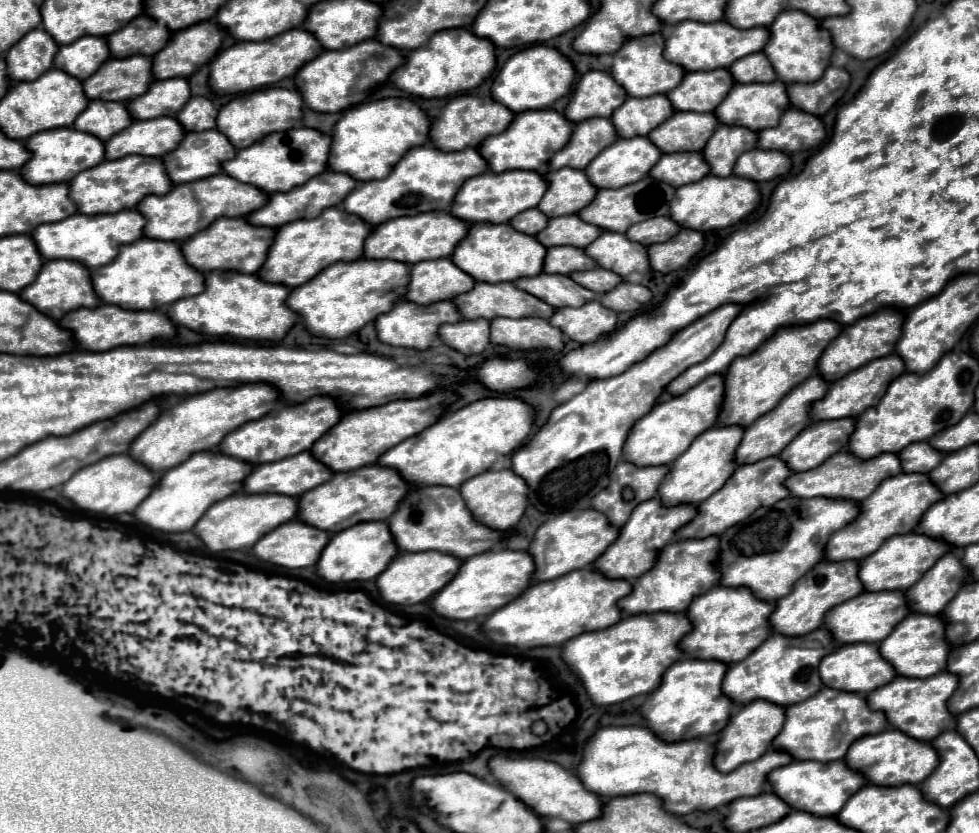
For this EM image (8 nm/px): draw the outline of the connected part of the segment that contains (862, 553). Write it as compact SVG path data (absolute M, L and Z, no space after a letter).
M899 473L881 483L881 487L867 499L861 501L861 515L849 523L845 529L831 535L825 559L827 561L845 561L845 559L865 559L877 551L889 537L911 533L917 529L925 511L941 501L945 493L929 479L925 473Z

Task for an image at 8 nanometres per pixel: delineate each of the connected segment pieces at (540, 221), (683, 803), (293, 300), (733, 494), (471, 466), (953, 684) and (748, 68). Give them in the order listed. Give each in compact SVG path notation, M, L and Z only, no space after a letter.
M529 209L529 211L523 211L521 215L513 217L509 221L517 231L521 233L527 233L527 235L537 235L539 231L543 231L549 223L549 217L545 213L541 213L539 209Z
M601 727L585 745L583 761L579 765L579 779L585 783L585 787L589 787L589 791L601 795L603 799L653 793L663 799L669 813L689 815L695 811L725 807L741 797L761 795L769 771L793 761L789 753L771 749L753 763L743 763L731 773L721 773L713 767L715 751L717 745L709 739L669 743L649 727Z
M361 257L361 259L349 261L349 263L335 263L333 267L327 267L325 271L321 271L321 275L317 275L309 283L295 287L289 293L287 305L305 319L305 325L313 335L321 335L327 339L345 339L351 333L359 331L365 323L375 321L385 311L391 311L395 307L395 303L405 297L407 285L409 285L409 265L407 263L397 263L393 259L365 259L365 257Z
M781 457L763 459L761 463L739 465L737 471L725 483L723 489L719 489L709 499L705 499L705 501L699 503L697 517L691 523L687 523L685 527L681 527L677 531L677 535L679 537L691 537L691 539L693 537L695 539L703 539L703 537L709 537L709 535L721 535L729 527L745 521L759 507L769 507L769 505L773 505L773 503L789 497L789 489L785 487L785 479L789 479L791 473L793 471L789 469L789 465Z
M485 397L461 407L425 431L405 439L389 449L377 463L397 469L403 479L415 485L449 485L459 487L465 479L487 471L497 455L509 455L531 435L537 411L521 397Z
M949 671L937 673L933 677L925 677L925 679L913 679L913 677L899 675L885 687L871 691L867 695L867 703L871 709L883 711L895 729L919 741L933 741L937 739L937 735L945 731L953 731L957 727L957 721L955 721L957 717L947 707L953 691L957 691L957 683L959 683L957 675Z
M763 51L751 53L745 59L739 59L729 67L737 83L773 83L777 73L773 71L767 55Z

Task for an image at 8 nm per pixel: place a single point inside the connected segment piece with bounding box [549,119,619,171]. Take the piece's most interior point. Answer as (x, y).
(590, 137)

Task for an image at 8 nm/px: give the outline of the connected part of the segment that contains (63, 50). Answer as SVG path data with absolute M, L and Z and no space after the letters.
M85 35L85 37L77 39L65 47L59 47L59 53L55 55L53 67L85 81L109 57L111 57L111 51L109 51L105 37Z

